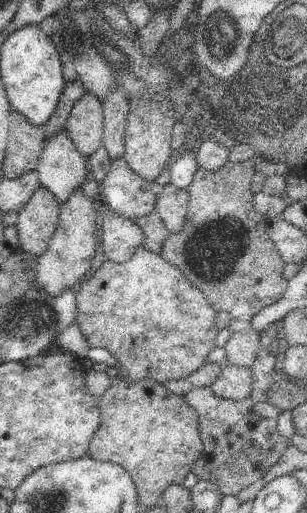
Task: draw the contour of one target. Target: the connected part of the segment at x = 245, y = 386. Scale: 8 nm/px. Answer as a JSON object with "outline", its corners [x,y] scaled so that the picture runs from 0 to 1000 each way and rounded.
{"outline":[[[739,710],[717,735],[687,750],[700,774],[759,784],[795,782],[821,766],[827,747],[818,717],[769,710]]]}

